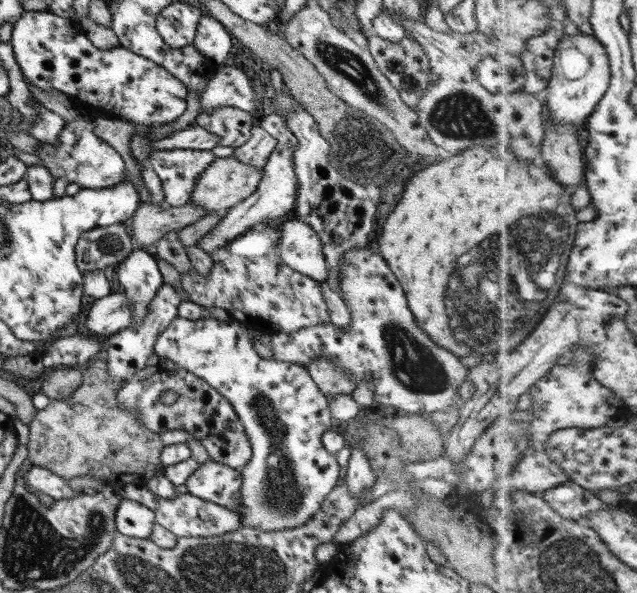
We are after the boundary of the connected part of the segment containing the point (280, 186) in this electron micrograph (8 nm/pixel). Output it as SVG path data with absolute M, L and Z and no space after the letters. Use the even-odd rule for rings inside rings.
M266 111L265 116L261 117L260 124L270 134L276 138L275 146L271 154L267 157L262 166L262 175L255 189L247 198L239 201L232 208L223 211L220 221L214 228L205 233L196 245L205 254L211 255L216 248L223 246L226 242L235 238L237 234L245 232L248 228L259 223L266 223L275 218L285 217L287 213L293 212L296 197L297 179L294 171L293 151L296 148L296 138L286 129L283 119L275 116L273 112Z

